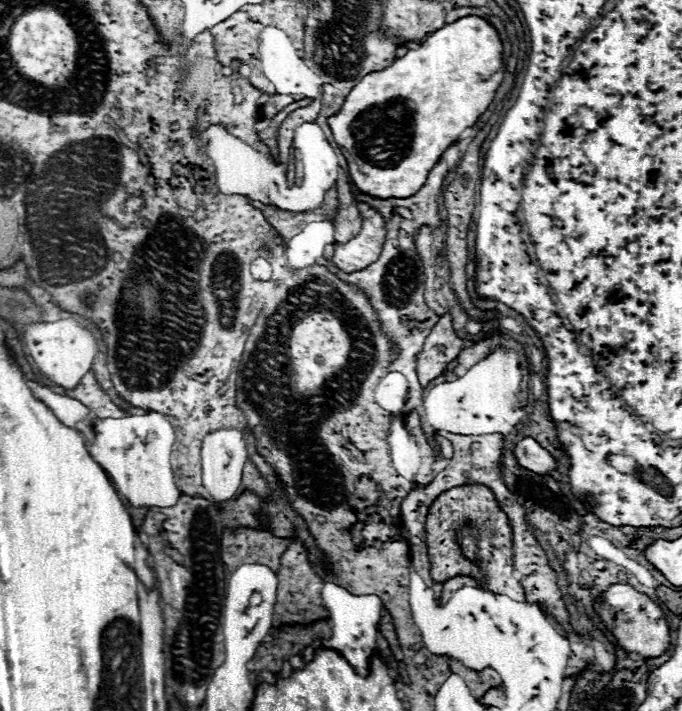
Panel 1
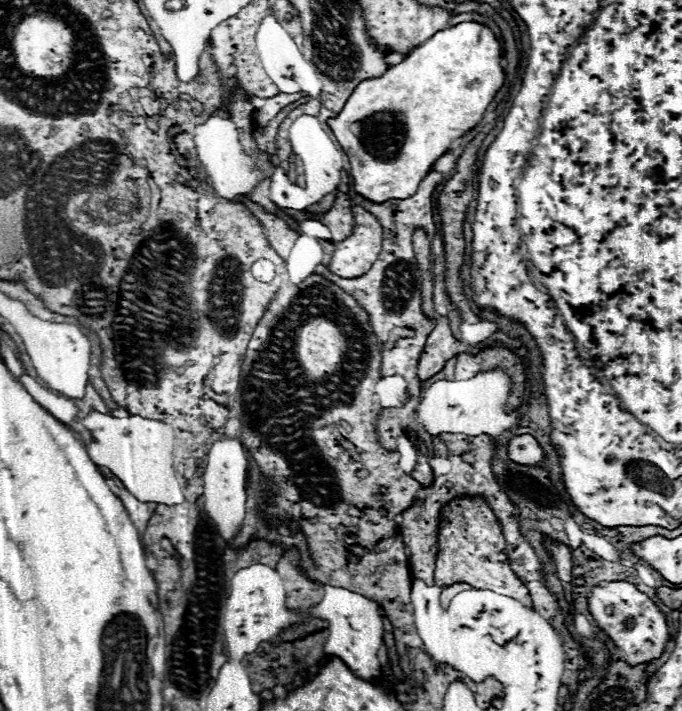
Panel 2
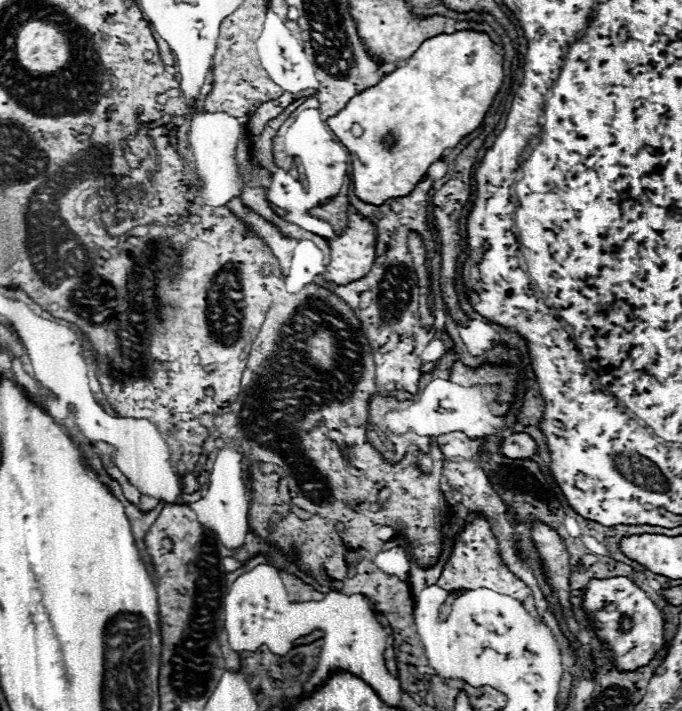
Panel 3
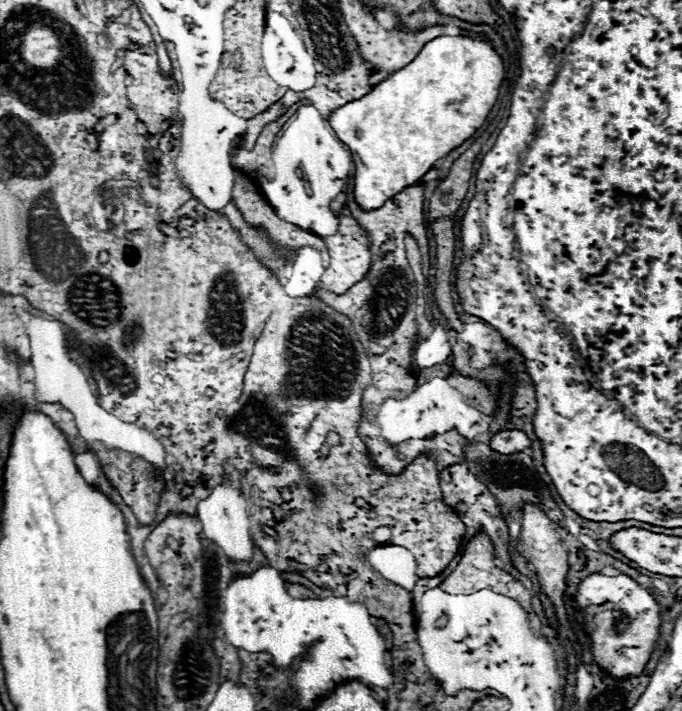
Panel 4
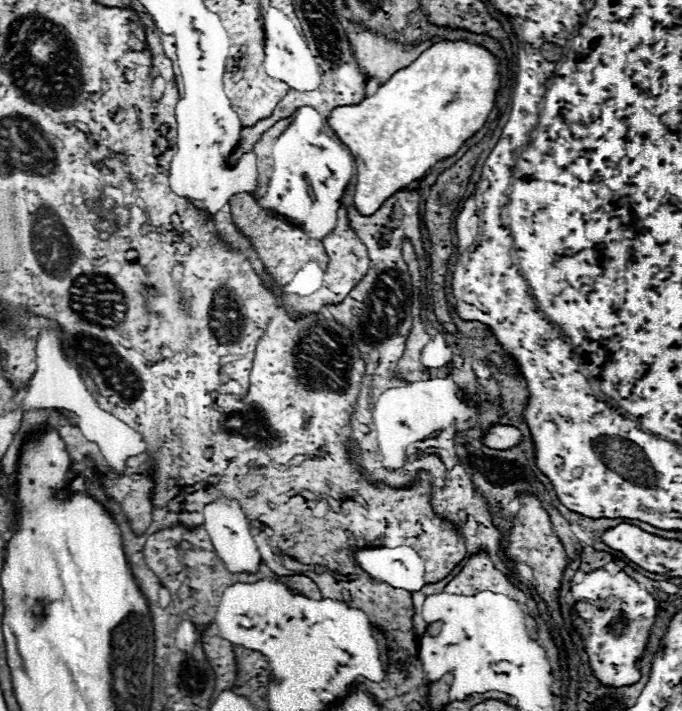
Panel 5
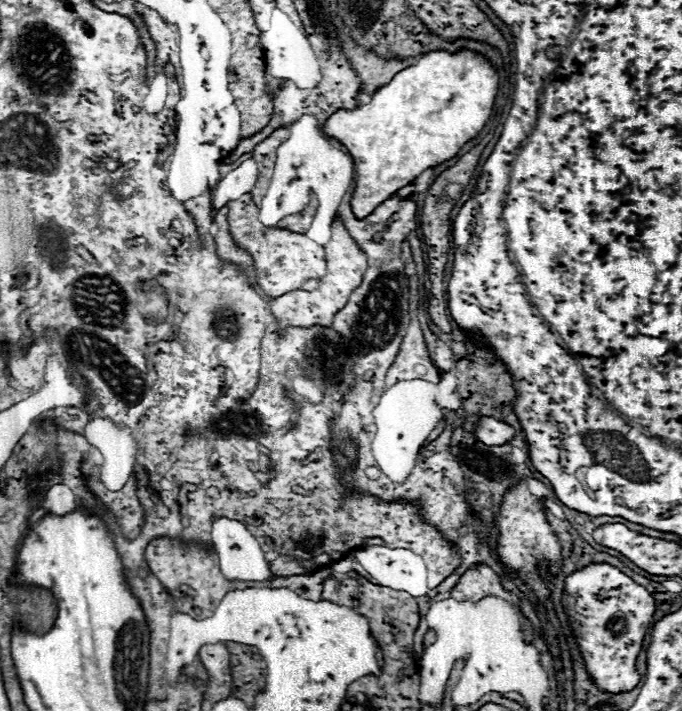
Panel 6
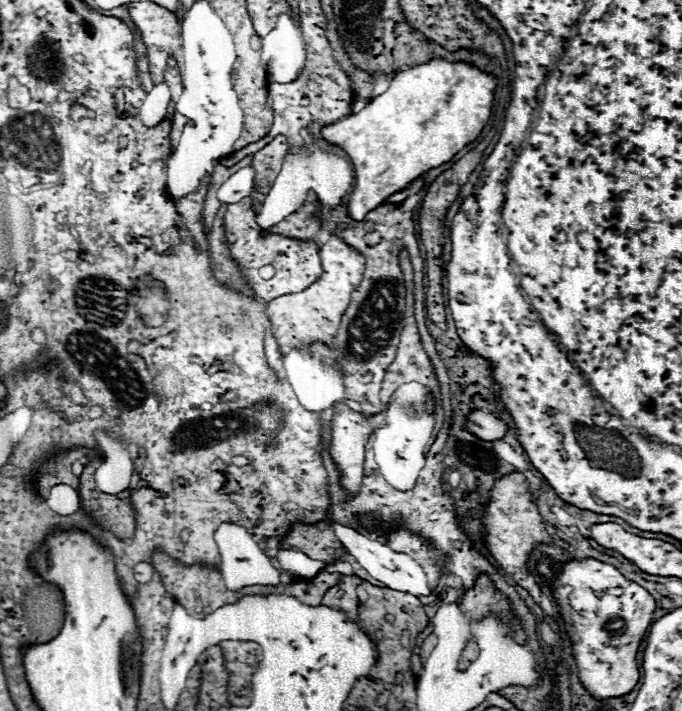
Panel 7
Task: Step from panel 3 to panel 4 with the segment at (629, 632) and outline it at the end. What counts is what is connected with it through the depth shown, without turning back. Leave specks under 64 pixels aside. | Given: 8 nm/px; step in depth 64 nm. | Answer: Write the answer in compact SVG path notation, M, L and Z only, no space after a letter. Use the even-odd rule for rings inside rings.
M600 576L586 578L580 588L596 588L596 604L588 604L580 612L586 630L592 638L592 654L600 668L606 668L614 678L640 674L652 656L652 650L660 636L660 610L656 600L630 576ZM590 608L596 608L590 614Z

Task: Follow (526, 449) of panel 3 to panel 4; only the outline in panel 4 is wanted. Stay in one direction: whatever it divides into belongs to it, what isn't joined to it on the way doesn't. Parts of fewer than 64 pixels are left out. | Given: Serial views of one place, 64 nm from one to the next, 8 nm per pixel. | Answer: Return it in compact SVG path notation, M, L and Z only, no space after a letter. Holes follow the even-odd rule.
M506 430L492 438L490 448L496 448L496 452L526 452L530 448L530 438L520 430Z

